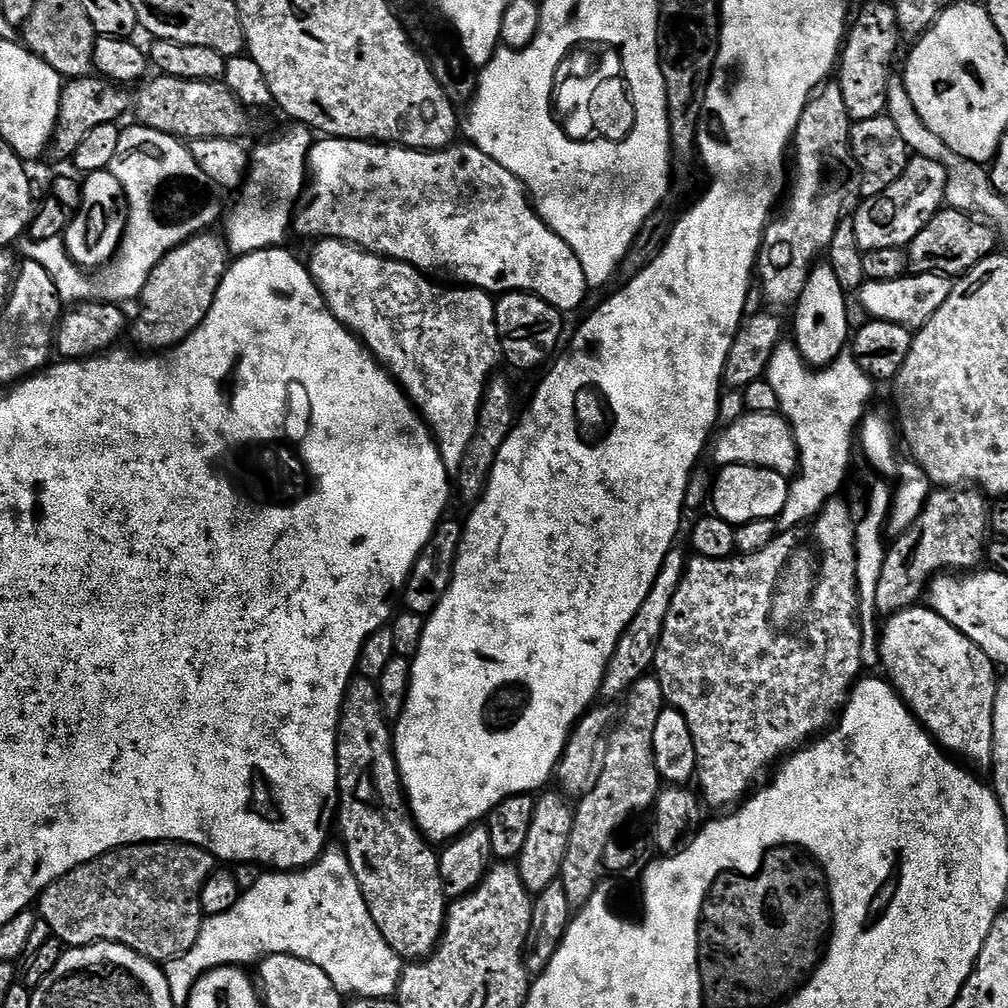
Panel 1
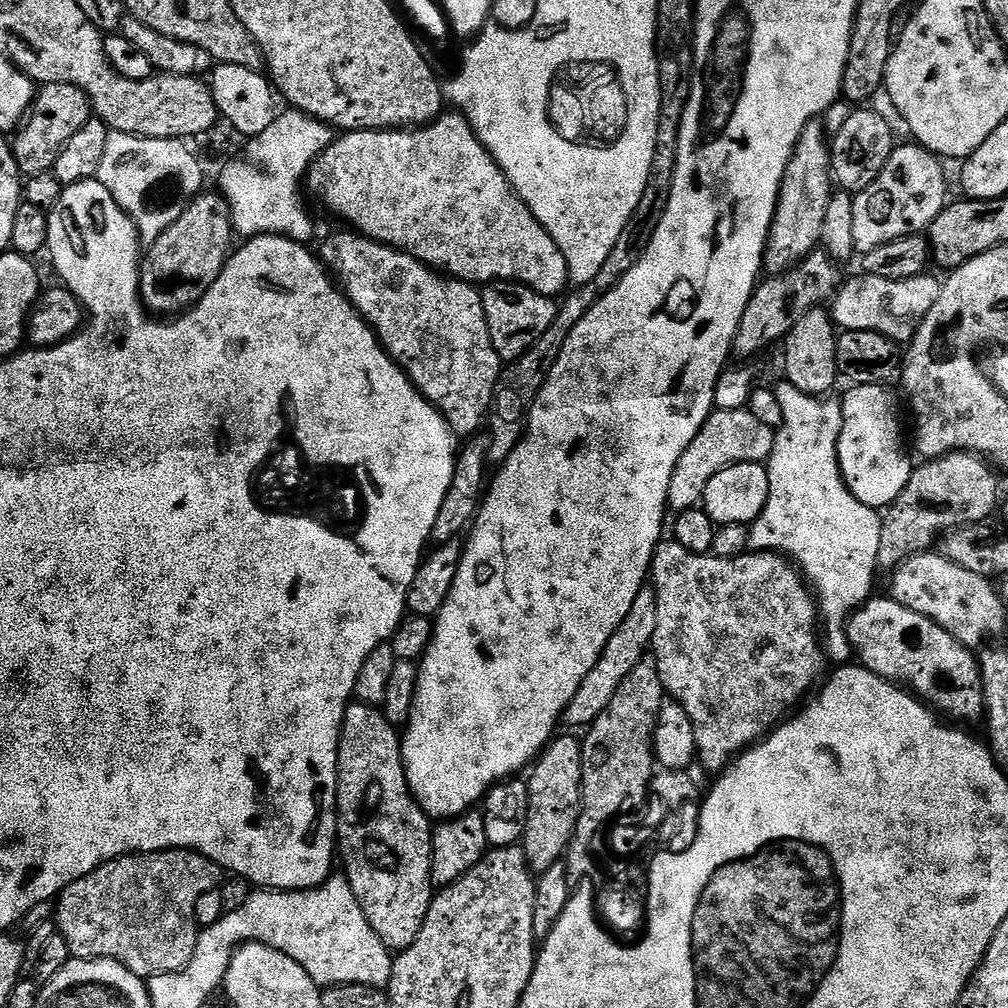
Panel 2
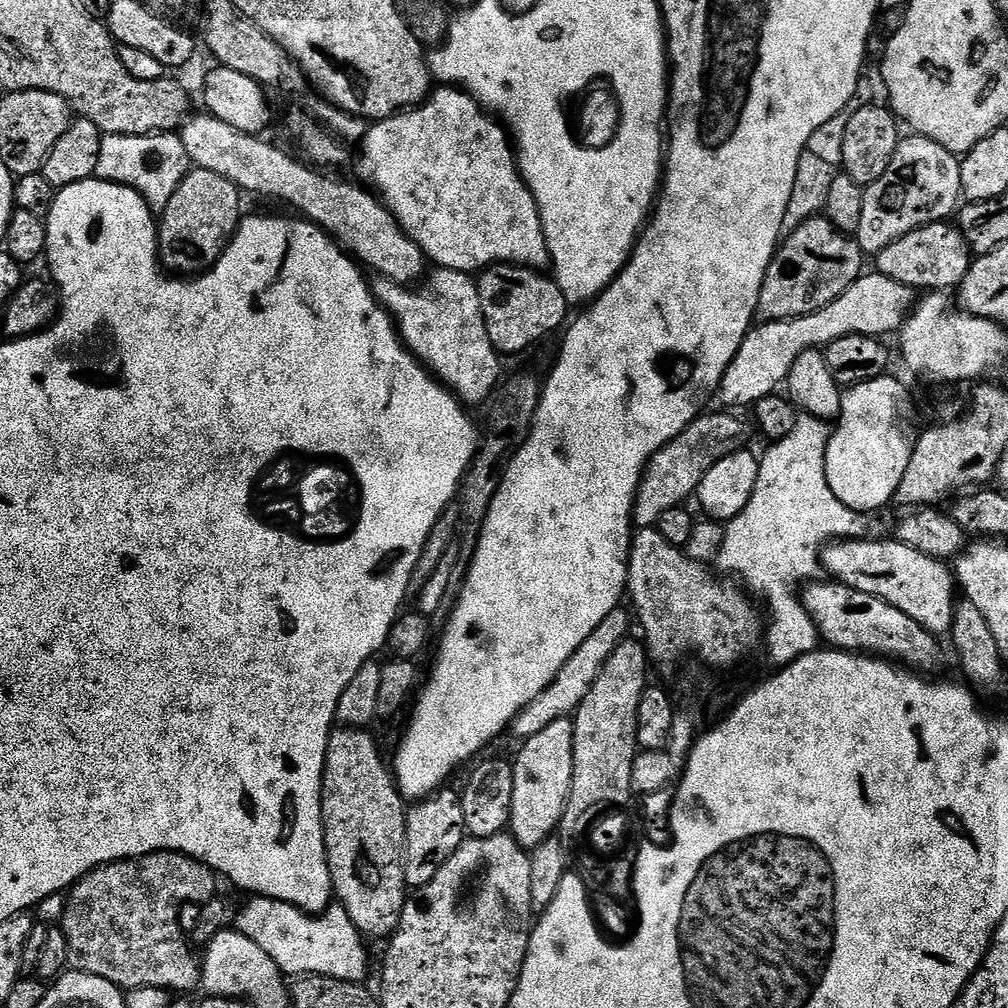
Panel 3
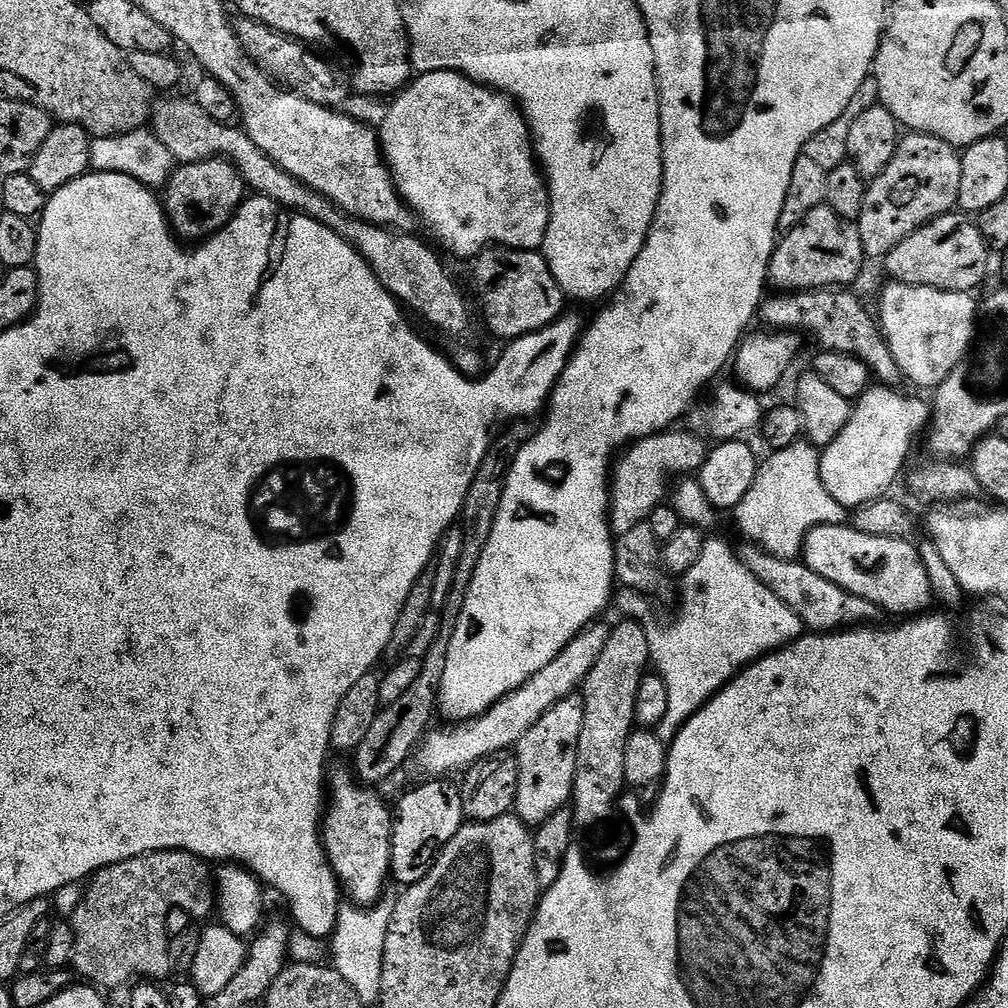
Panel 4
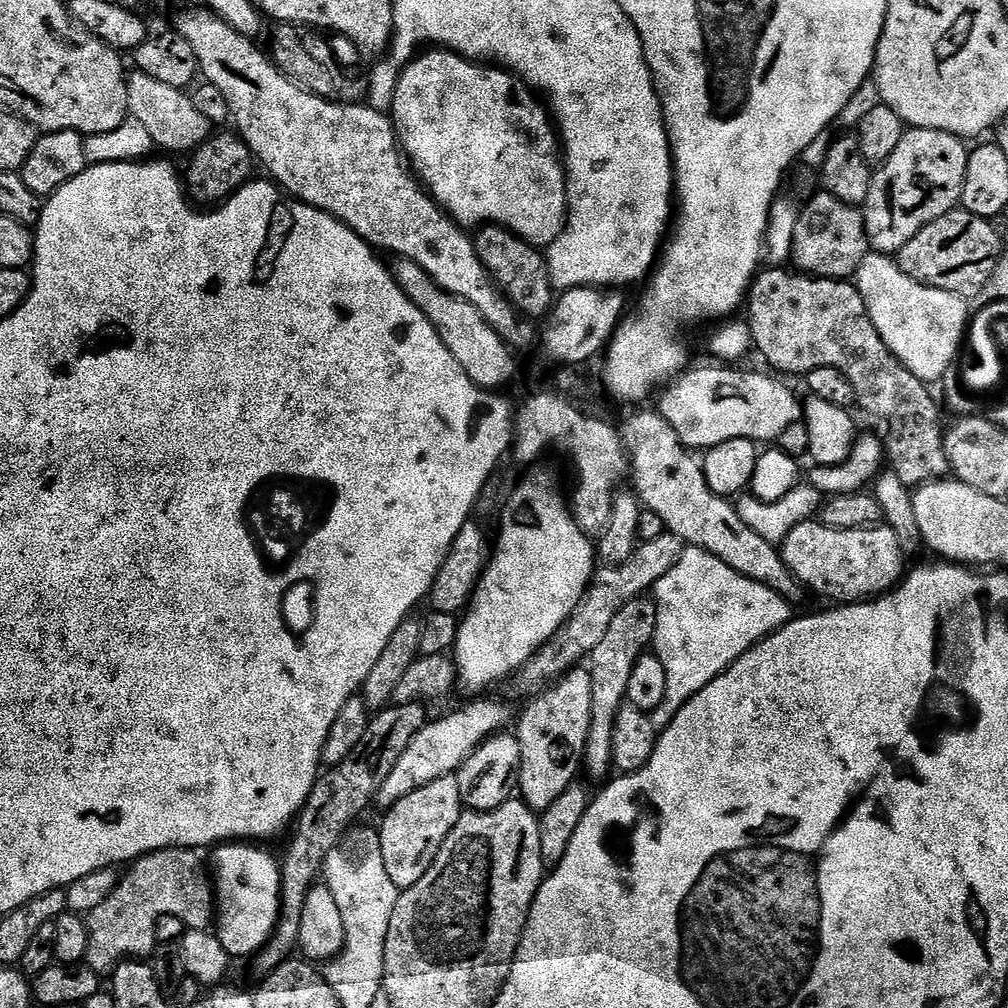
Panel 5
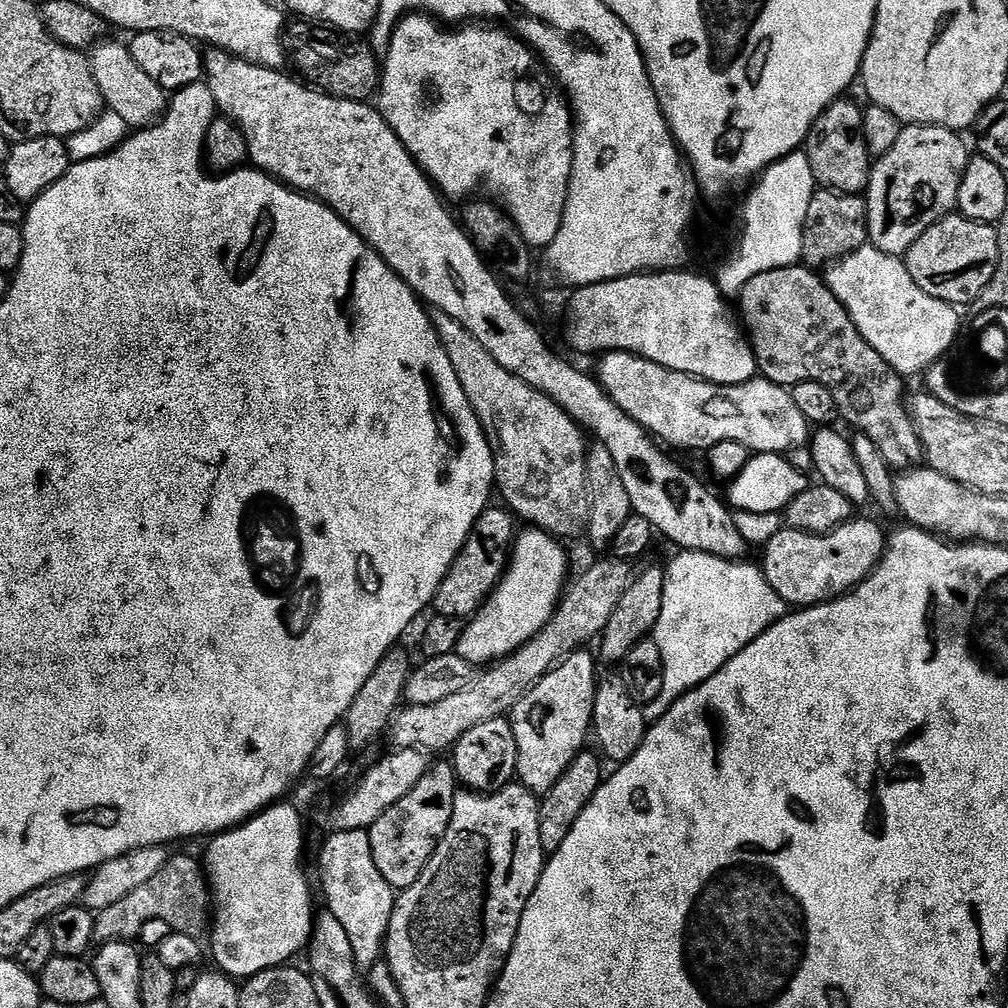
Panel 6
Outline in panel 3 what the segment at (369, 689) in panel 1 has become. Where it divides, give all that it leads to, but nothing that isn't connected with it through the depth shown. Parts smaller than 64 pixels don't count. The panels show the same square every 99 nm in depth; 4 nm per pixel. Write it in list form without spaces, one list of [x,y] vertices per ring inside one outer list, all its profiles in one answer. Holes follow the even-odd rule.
[[[340,726],[333,731],[326,746],[324,789],[320,795],[324,819],[324,845],[335,899],[350,914],[354,926],[365,937],[391,937],[400,921],[404,901],[410,889],[404,873],[404,849],[408,846],[406,801],[396,787],[393,769],[384,761],[371,731]]]

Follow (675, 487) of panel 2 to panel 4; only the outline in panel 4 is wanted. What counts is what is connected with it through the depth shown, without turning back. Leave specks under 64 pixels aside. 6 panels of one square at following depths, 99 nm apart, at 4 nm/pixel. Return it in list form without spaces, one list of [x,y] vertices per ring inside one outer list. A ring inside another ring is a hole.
[[[676,431],[657,432],[655,436],[637,440],[619,453],[610,472],[610,523],[617,537],[645,523],[648,515],[665,503],[670,492],[668,479],[671,476],[684,478],[699,473],[700,467],[706,462],[710,451],[709,441],[699,431]]]

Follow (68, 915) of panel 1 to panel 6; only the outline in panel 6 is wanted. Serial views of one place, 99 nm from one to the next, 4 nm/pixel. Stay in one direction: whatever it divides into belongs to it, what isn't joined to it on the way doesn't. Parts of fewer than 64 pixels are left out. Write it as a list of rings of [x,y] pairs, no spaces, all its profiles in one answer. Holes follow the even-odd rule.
[[[173,855],[169,858],[166,866],[162,866],[162,870],[158,870],[158,874],[154,874],[154,878],[150,878],[150,882],[146,882],[146,886],[138,886],[138,890],[134,890],[134,894],[122,898],[122,902],[118,902],[115,906],[109,906],[107,910],[98,913],[96,918],[97,941],[100,944],[115,940],[135,941],[142,928],[151,919],[166,919],[173,932],[181,932],[187,936],[199,937],[203,928],[205,931],[210,920],[210,881],[201,861],[199,864],[192,856]]]

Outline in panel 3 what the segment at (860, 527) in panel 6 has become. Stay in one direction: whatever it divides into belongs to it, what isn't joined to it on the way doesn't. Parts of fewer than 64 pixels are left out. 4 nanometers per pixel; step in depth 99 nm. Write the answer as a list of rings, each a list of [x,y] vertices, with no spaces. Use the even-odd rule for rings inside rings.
[[[841,538],[825,544],[824,551],[820,553],[823,571],[829,572],[833,581],[862,594],[882,598],[882,602],[902,610],[902,614],[910,614],[910,618],[928,632],[951,633],[958,603],[958,581],[953,569],[943,560],[910,550],[910,546],[898,543],[895,538],[868,539]]]

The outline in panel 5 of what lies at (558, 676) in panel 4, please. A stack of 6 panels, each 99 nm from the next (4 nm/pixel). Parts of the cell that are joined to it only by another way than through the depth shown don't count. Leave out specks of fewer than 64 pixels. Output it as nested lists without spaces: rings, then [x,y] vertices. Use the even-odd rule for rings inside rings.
[[[478,698],[474,704],[468,704],[465,708],[460,708],[457,712],[452,712],[449,716],[444,716],[441,720],[433,719],[424,725],[422,730],[418,730],[418,734],[414,734],[414,742],[410,742],[410,746],[406,746],[406,754],[402,754],[402,758],[398,758],[398,766],[394,766],[394,770],[390,773],[390,778],[386,778],[386,782],[382,782],[382,790],[378,790],[374,804],[380,810],[393,808],[398,801],[406,798],[406,794],[414,794],[414,790],[422,790],[422,786],[430,786],[430,782],[434,782],[443,776],[450,776],[459,773],[460,768],[466,762],[466,758],[470,758],[470,754],[474,754],[474,750],[490,736],[503,733],[508,723],[511,725],[514,720],[514,712],[507,708],[500,700],[492,702],[484,700],[488,698]]]

